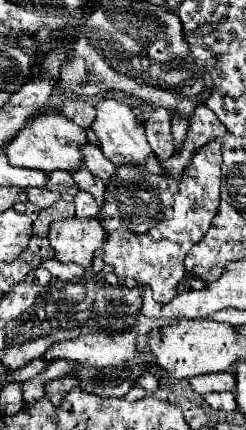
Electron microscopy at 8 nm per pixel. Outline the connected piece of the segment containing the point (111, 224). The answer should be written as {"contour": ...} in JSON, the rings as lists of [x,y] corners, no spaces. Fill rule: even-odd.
{"contour":[[[221,138],[195,150],[183,180],[165,174],[145,174],[141,166],[117,166],[117,178],[107,182],[105,202],[97,216],[107,238],[97,250],[97,258],[111,264],[119,280],[133,278],[153,290],[155,302],[169,302],[175,296],[179,280],[185,276],[185,254],[209,230],[219,210],[219,178],[221,178]]]}

